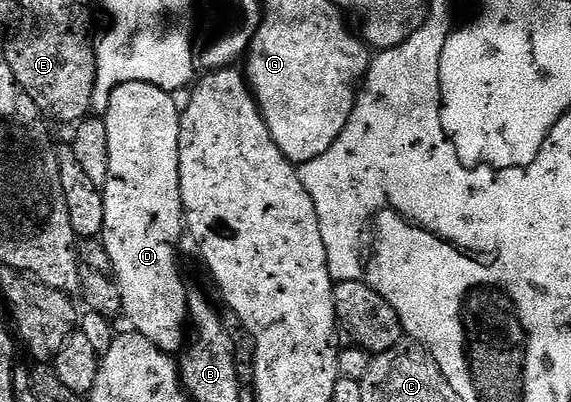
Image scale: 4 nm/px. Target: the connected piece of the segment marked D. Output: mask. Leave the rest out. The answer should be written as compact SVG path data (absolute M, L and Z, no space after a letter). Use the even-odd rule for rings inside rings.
M123 83L122 85L118 85L115 87L111 93L106 96L106 103L108 103L108 112L102 115L104 124L106 125L106 138L110 141L110 161L109 161L109 177L108 180L105 181L102 186L102 190L104 193L104 204L106 205L106 225L104 226L104 233L102 236L102 242L104 244L104 248L106 249L106 253L110 253L110 261L114 265L114 273L116 274L116 280L118 281L118 289L122 293L122 305L124 306L124 310L122 312L123 318L128 318L130 322L131 330L137 331L142 337L146 337L146 341L150 341L155 347L158 348L159 351L166 351L169 353L176 353L181 350L185 346L186 338L184 339L184 327L186 331L186 324L189 322L188 318L188 297L190 294L189 288L184 288L184 283L180 280L180 263L176 260L176 247L175 243L179 241L180 234L183 236L186 231L186 224L184 221L184 206L182 205L182 193L180 192L180 117L182 114L181 108L178 106L176 108L176 103L171 94L166 92L161 87L155 87L150 83Z

